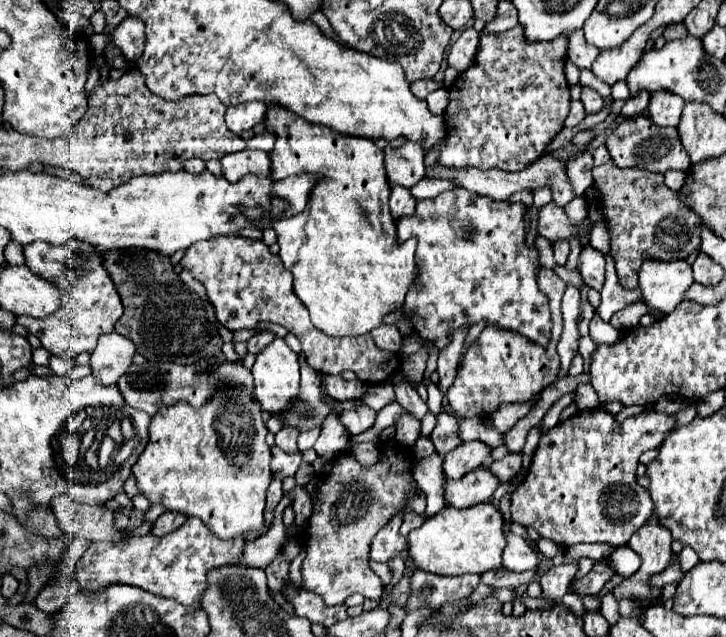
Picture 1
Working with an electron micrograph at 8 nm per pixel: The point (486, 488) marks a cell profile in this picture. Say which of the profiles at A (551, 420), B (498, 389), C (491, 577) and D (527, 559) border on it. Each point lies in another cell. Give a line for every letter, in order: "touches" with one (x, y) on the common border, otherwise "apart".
A: apart
B: apart
C: apart
D: apart

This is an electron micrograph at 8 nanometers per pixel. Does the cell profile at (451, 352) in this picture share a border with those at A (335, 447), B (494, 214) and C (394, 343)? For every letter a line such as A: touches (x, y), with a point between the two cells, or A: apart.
A: apart
B: touches (452, 335)
C: apart

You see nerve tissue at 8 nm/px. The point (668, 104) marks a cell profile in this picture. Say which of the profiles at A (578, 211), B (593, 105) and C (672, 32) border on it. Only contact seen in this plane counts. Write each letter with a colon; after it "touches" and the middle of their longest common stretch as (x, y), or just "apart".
A: apart
B: apart
C: apart

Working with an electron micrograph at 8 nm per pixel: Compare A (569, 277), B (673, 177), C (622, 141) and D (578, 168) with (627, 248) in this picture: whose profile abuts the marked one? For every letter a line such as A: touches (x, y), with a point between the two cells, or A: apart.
A: apart
B: touches (667, 186)
C: touches (635, 167)
D: touches (592, 176)

